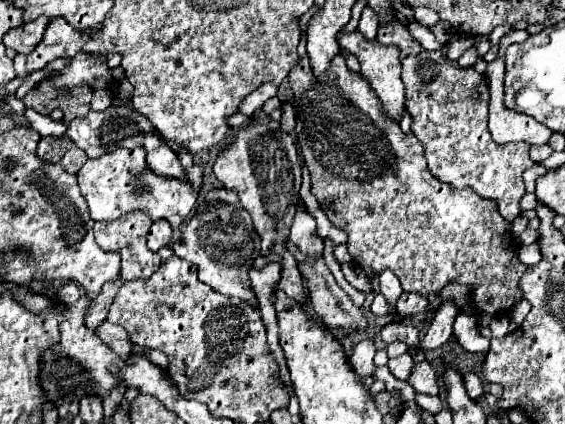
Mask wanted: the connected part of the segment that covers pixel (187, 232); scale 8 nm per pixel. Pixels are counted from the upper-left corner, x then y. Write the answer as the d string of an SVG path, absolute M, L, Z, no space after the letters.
M220 188L210 190L206 196L200 196L192 216L182 226L182 232L178 240L172 244L172 252L192 264L198 266L198 278L206 284L210 284L216 292L224 296L236 296L244 298L246 302L252 302L254 306L254 292L248 288L248 274L252 264L260 256L260 238L254 230L250 214L240 206L238 196L232 190Z

